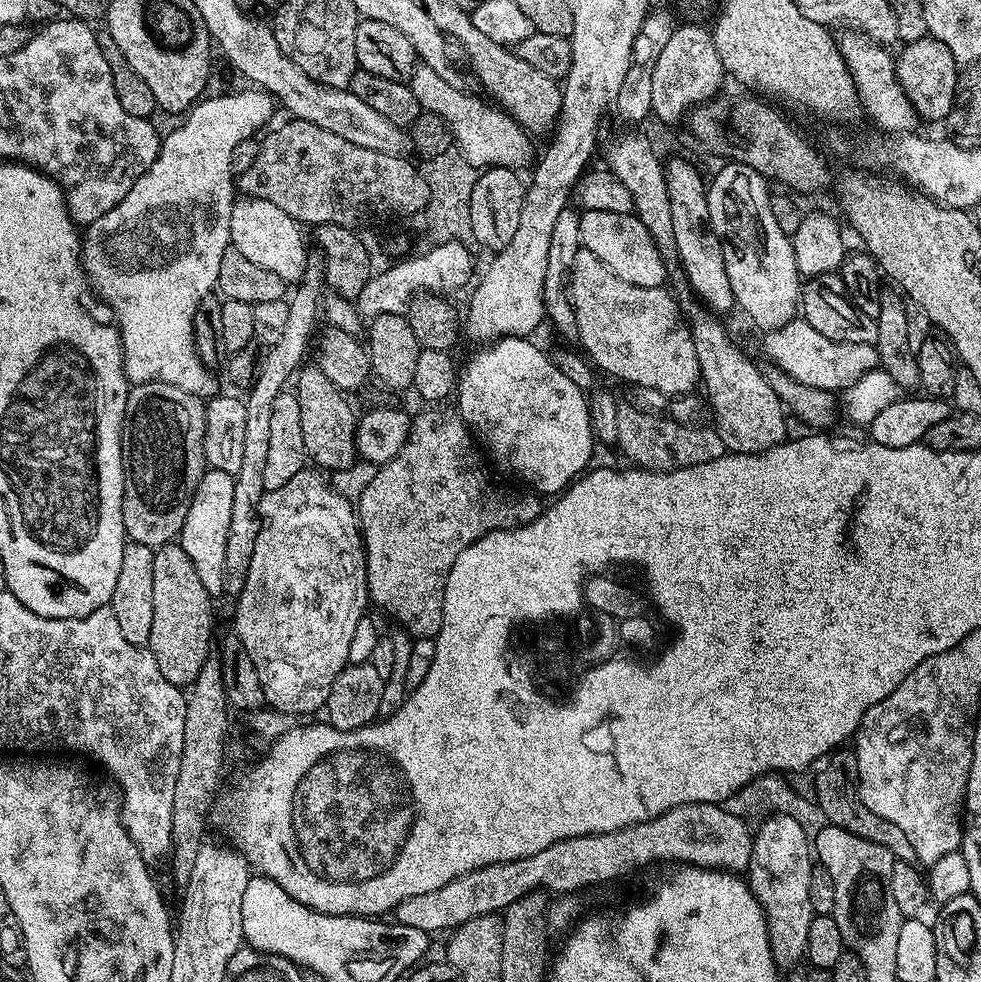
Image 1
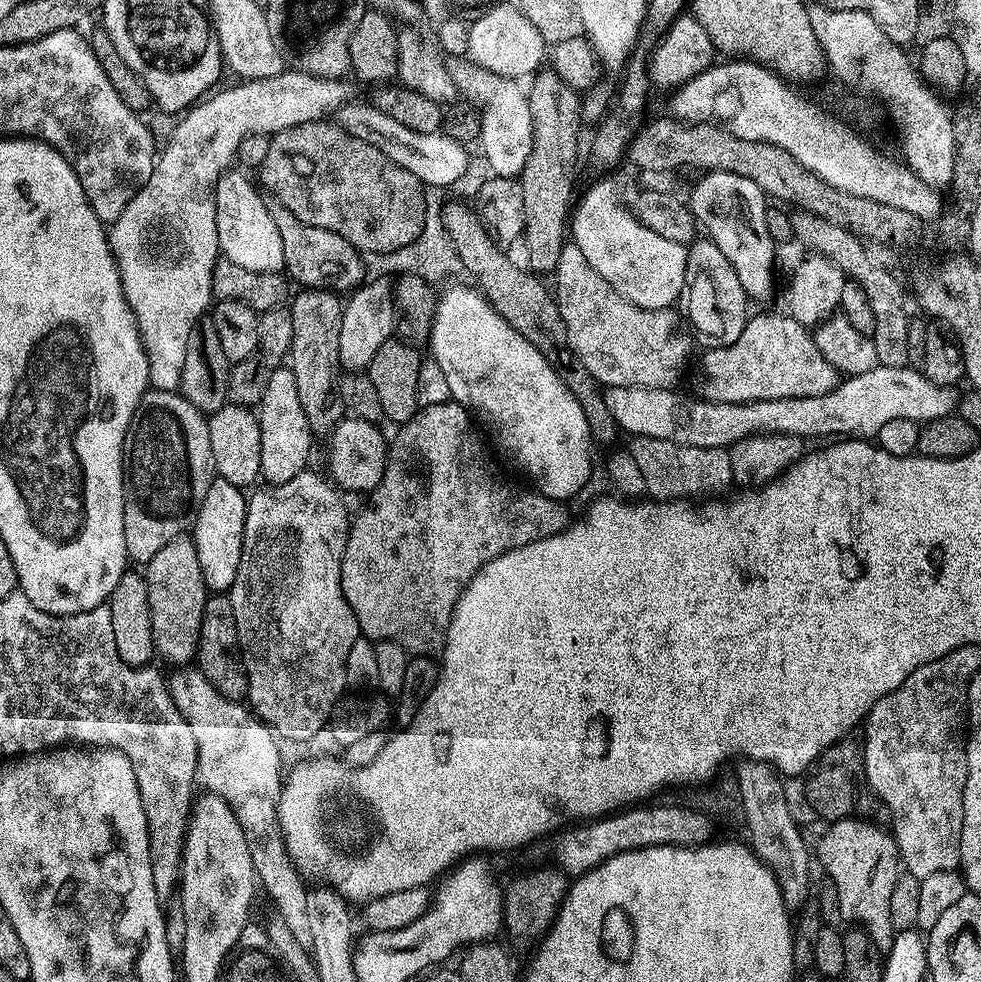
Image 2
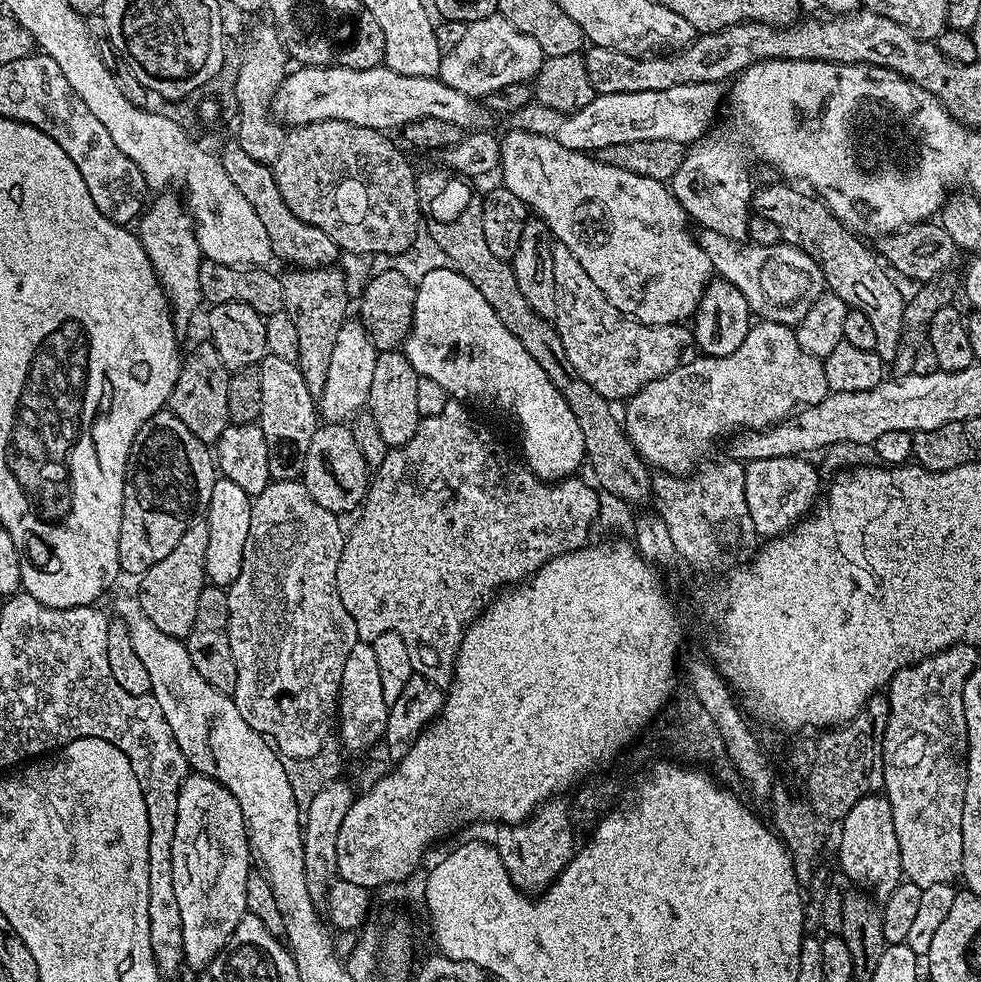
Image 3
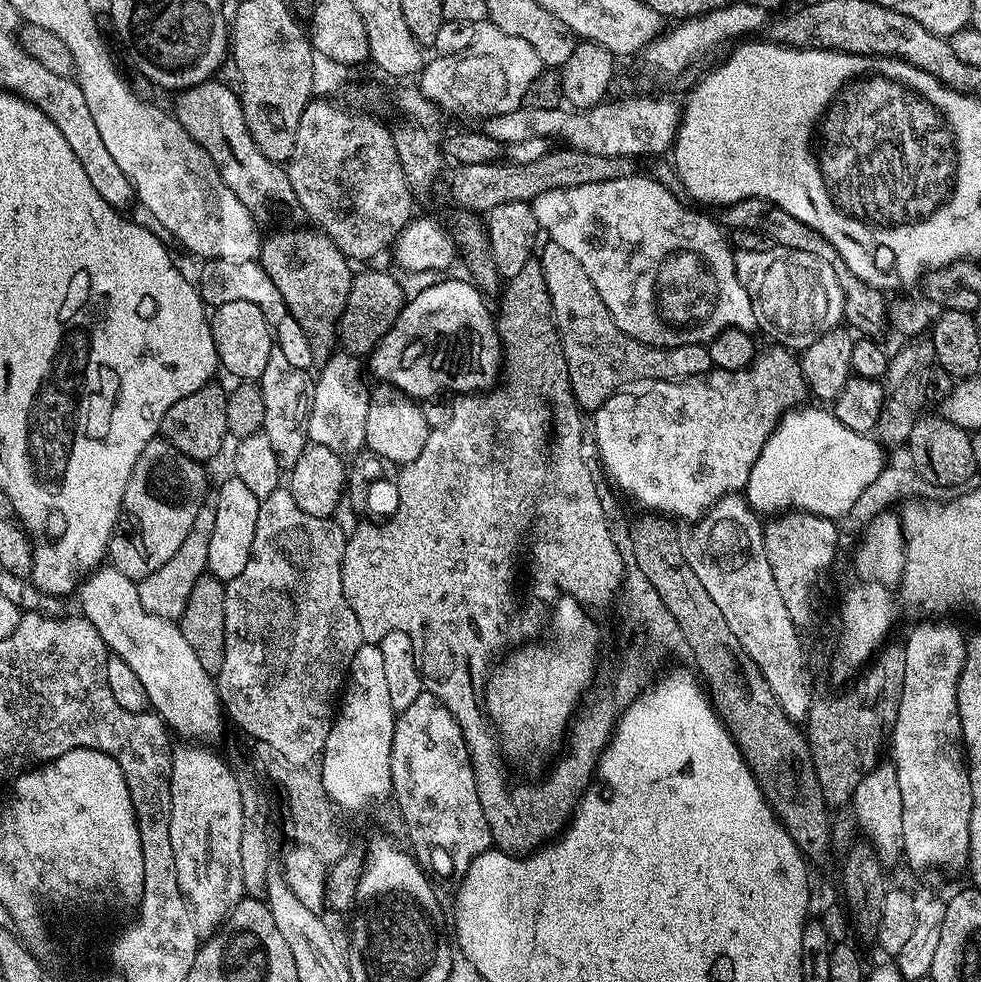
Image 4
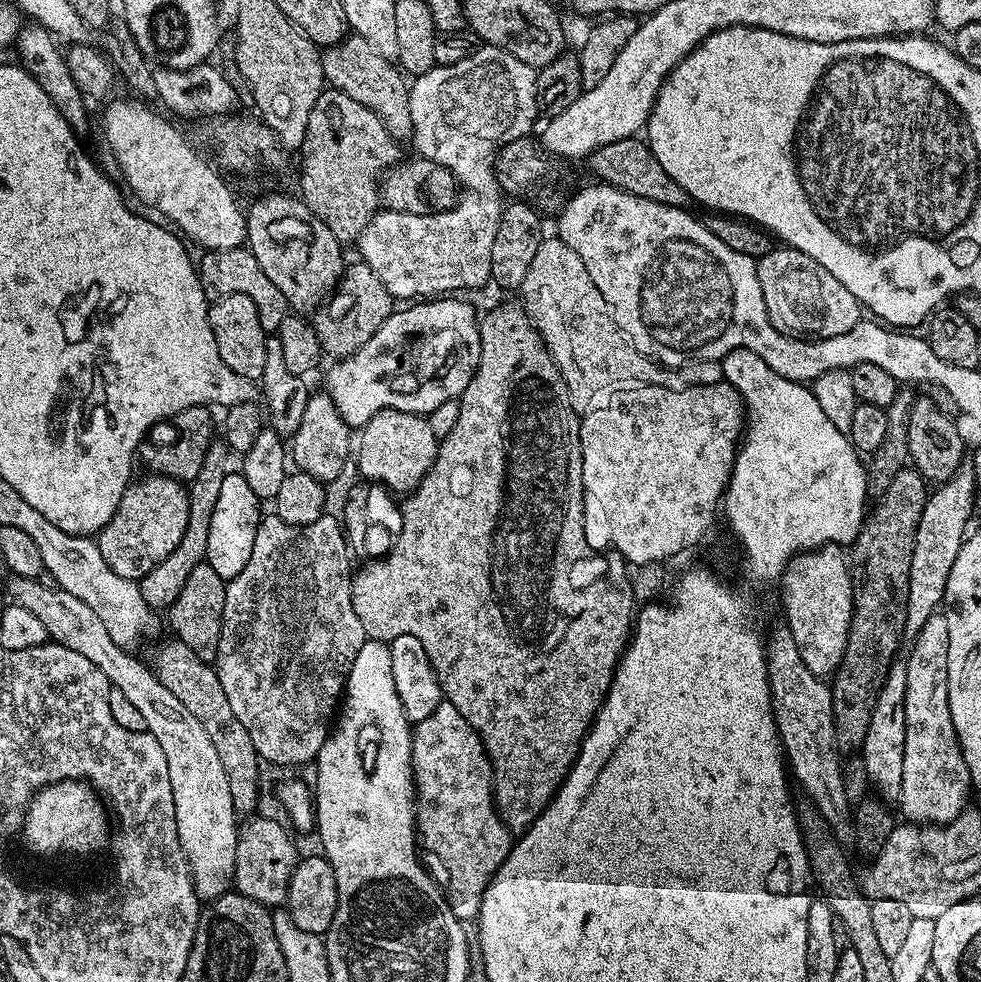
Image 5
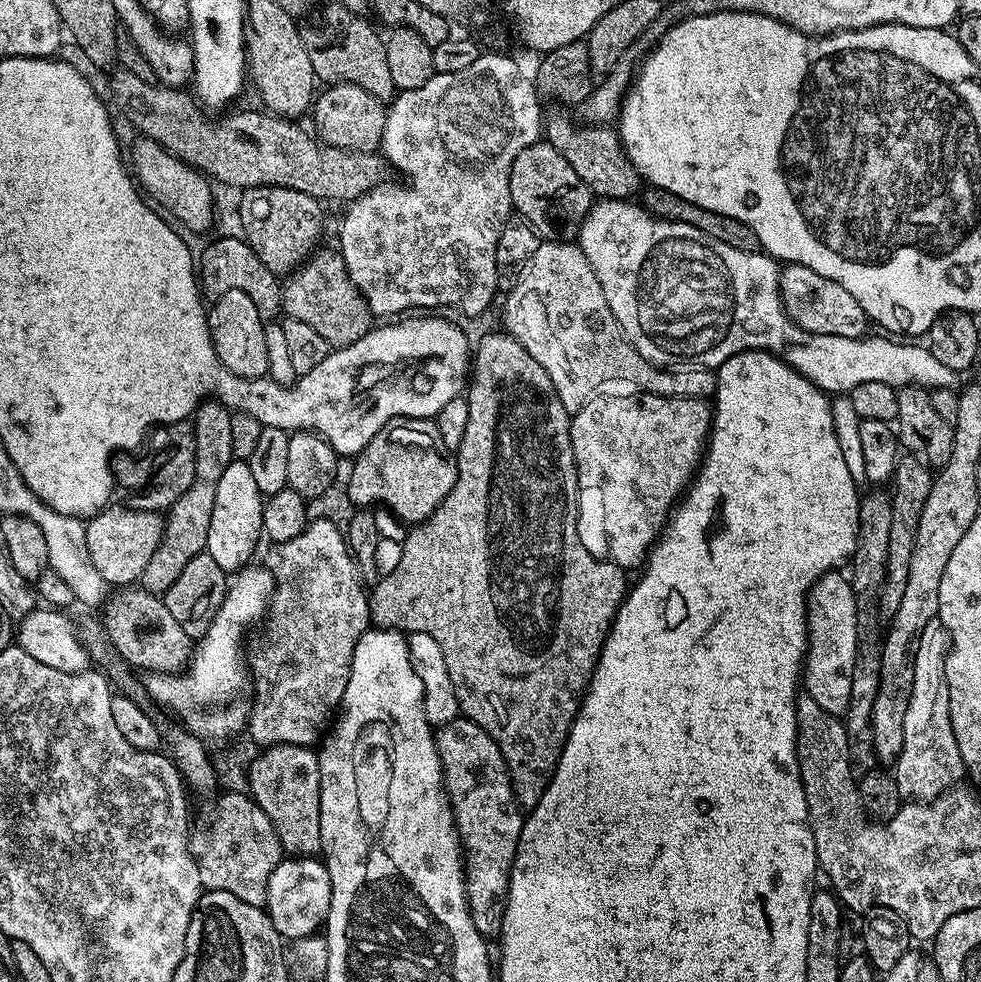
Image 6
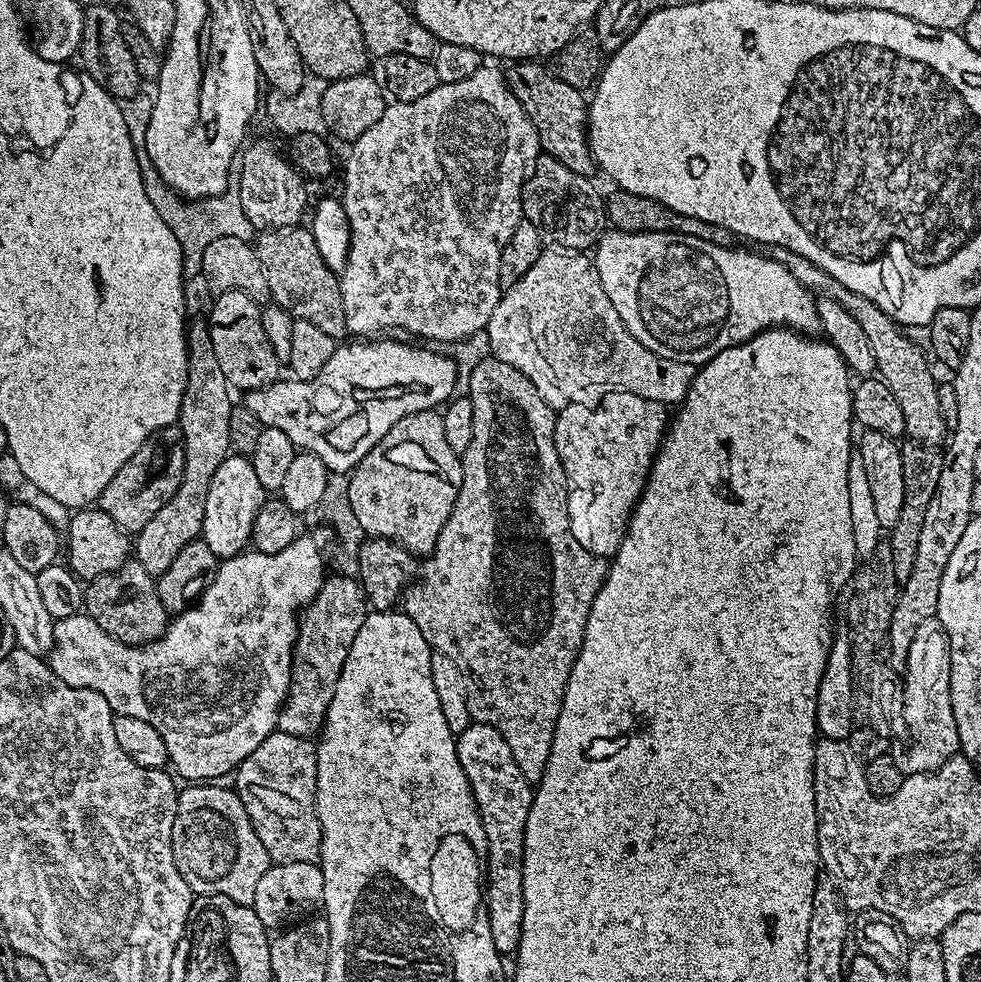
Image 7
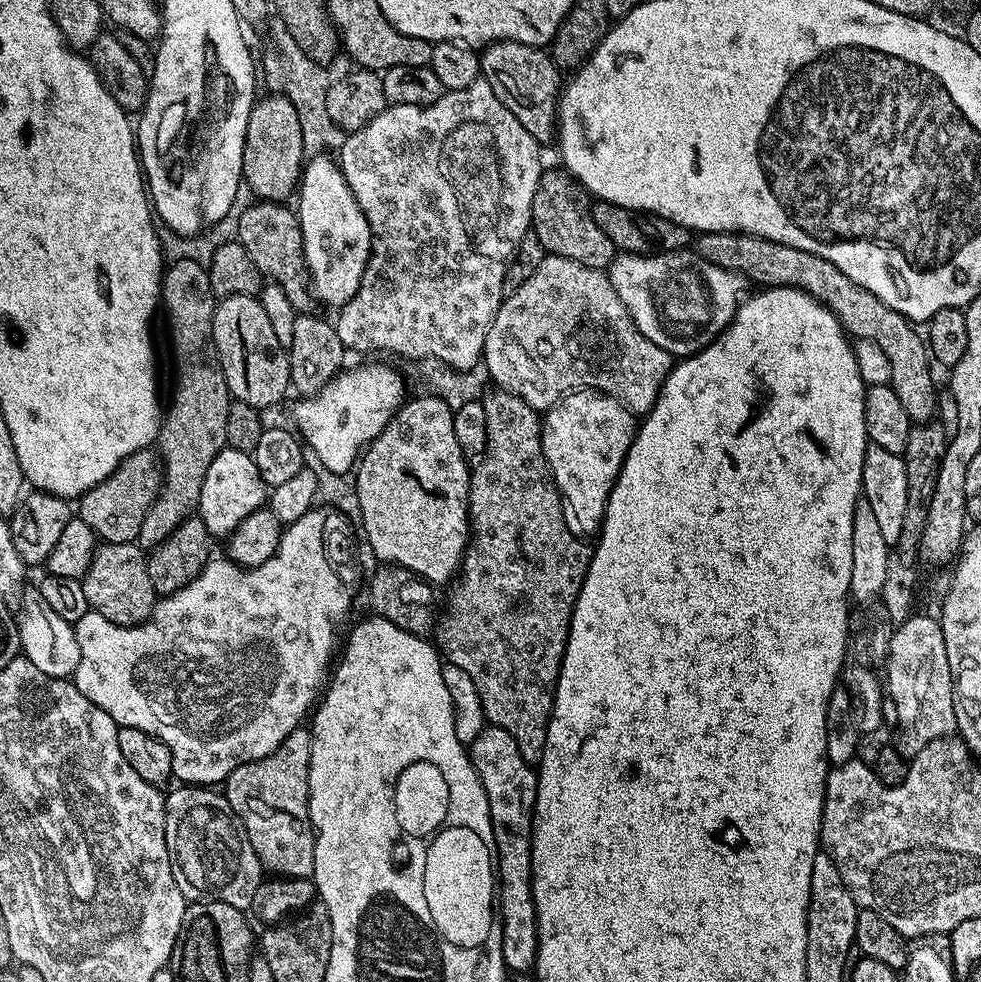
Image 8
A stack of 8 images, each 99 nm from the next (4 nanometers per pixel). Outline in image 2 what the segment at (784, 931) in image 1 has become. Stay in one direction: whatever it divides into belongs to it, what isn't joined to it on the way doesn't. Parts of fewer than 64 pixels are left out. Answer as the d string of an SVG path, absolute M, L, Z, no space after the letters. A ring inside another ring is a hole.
M742 758L735 763L732 774L742 795L741 815L746 820L752 850L772 873L782 890L784 903L790 908L801 907L806 901L810 882L810 854L808 846L792 816L787 802L785 781L771 765L760 760Z

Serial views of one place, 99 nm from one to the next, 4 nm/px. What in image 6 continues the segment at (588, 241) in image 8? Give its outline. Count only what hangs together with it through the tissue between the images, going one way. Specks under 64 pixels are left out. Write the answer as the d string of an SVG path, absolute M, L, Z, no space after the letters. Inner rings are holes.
M547 140L526 146L510 170L512 207L521 212L523 223L539 233L543 241L573 241L579 235L580 224L594 203L594 193L575 173L570 162Z

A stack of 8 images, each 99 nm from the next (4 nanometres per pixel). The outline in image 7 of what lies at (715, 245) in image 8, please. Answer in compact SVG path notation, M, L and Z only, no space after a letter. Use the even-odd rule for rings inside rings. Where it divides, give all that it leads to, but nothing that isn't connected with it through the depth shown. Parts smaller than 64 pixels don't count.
M782 246L769 247L766 255L774 262L786 266L786 270L790 270L794 278L798 278L802 287L813 293L823 294L827 299L836 300L842 306L846 306L846 310L850 310L854 318L858 318L858 326L862 326L862 330L866 330L866 338L870 338L879 379L884 380L886 386L894 390L894 398L898 398L898 407L902 409L904 436L911 443L924 444L928 448L943 445L950 429L946 426L946 422L942 422L942 410L938 407L936 389L938 377L932 373L932 368L928 365L929 357L926 352L924 357L923 350L910 337L904 336L905 329L890 319L885 312L878 310L878 306L870 302L870 298L862 298L862 294L854 294L846 290L846 286L839 284L833 276L814 266L810 258L802 254L794 254L794 250L786 250Z

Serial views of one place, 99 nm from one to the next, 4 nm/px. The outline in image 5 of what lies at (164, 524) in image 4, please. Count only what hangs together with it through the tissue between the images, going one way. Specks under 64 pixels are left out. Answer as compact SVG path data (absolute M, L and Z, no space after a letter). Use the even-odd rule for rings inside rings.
M151 475L145 480L137 479L129 483L128 489L118 502L118 510L114 510L110 522L106 522L106 526L98 533L98 543L102 558L106 558L106 566L110 566L114 574L122 574L122 578L137 582L146 574L150 574L150 570L154 570L154 566L158 566L158 562L162 562L162 558L166 558L166 554L170 554L170 550L174 550L174 546L182 542L182 534L186 534L186 522L190 518L188 488L181 481L169 476Z

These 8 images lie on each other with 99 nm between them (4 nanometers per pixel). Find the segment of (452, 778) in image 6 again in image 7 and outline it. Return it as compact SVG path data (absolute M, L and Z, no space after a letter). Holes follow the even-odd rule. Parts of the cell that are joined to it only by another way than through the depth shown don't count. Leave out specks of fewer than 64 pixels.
M469 723L468 728L456 736L456 753L486 830L488 855L482 904L490 926L490 938L494 938L494 946L501 957L508 958L515 953L522 932L522 854L534 788L522 770L518 770L518 762L514 762L506 738L502 738L494 726Z

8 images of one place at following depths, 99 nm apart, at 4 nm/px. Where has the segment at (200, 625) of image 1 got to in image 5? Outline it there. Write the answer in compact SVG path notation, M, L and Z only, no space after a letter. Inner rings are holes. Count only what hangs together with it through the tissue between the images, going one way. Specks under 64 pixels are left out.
M214 442L206 450L206 458L202 458L202 470L198 470L198 478L190 482L188 488L188 497L190 498L190 518L186 522L186 534L182 534L182 542L150 570L150 574L138 581L142 590L142 598L154 610L166 610L182 594L182 586L186 586L186 578L194 566L205 563L204 555L206 554L206 541L210 539L210 517L214 514L214 505L218 502L218 493L222 487L222 481L226 479L226 474L230 471L228 464L230 449L223 442Z

